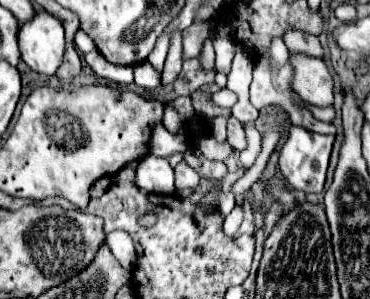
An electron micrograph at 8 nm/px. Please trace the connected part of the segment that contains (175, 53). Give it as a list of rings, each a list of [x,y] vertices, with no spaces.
[[[177,32],[171,40],[171,48],[169,48],[169,56],[165,60],[165,68],[163,68],[163,84],[171,84],[175,82],[175,78],[181,72],[181,32]]]

